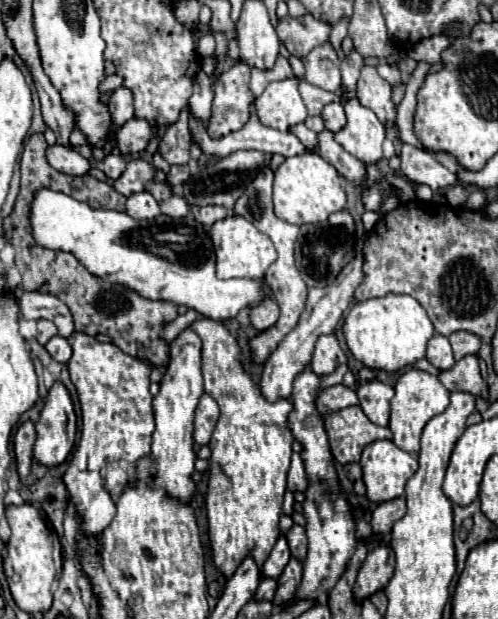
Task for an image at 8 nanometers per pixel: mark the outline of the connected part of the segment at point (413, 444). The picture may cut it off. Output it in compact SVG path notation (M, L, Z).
M411 368L405 374L401 374L401 378L395 384L395 396L391 400L391 420L389 420L389 428L393 432L393 442L409 452L409 454L417 454L419 452L419 438L423 432L423 426L437 414L445 412L445 408L449 406L449 392L447 388L439 382L437 376L431 376L423 370Z

